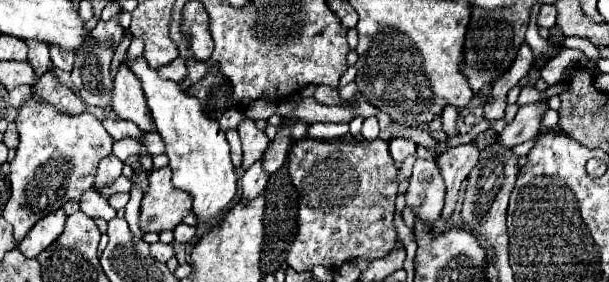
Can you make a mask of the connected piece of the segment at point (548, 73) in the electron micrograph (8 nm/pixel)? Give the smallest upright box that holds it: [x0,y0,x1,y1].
[541,49,583,85]

